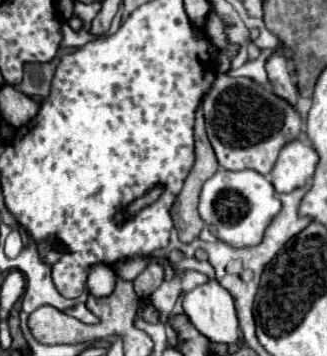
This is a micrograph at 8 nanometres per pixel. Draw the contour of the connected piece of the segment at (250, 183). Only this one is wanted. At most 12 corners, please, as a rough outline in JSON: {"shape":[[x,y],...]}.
{"shape":[[219,169],[199,215],[231,247],[255,247],[281,211],[267,177]]}

